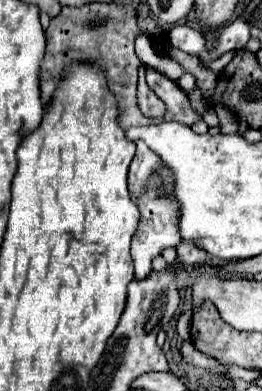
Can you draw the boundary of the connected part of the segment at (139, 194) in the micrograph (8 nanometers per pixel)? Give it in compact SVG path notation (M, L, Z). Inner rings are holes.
M139 140L135 158L131 160L131 166L129 166L129 194L141 212L141 220L139 220L137 232L131 242L131 256L135 262L135 278L137 280L145 280L151 274L153 260L165 248L177 248L177 244L181 242L181 236L177 230L179 206L175 204L175 198L173 198L171 176L167 170L161 172L157 162L159 162L157 154L153 150L149 150L145 142Z

